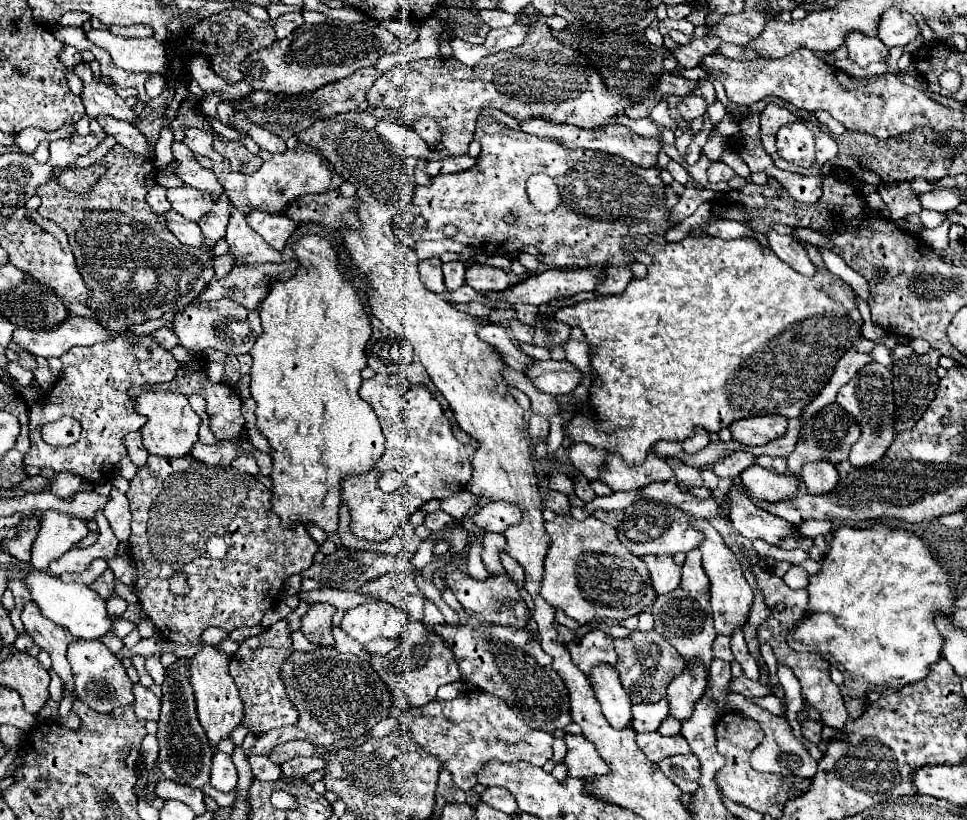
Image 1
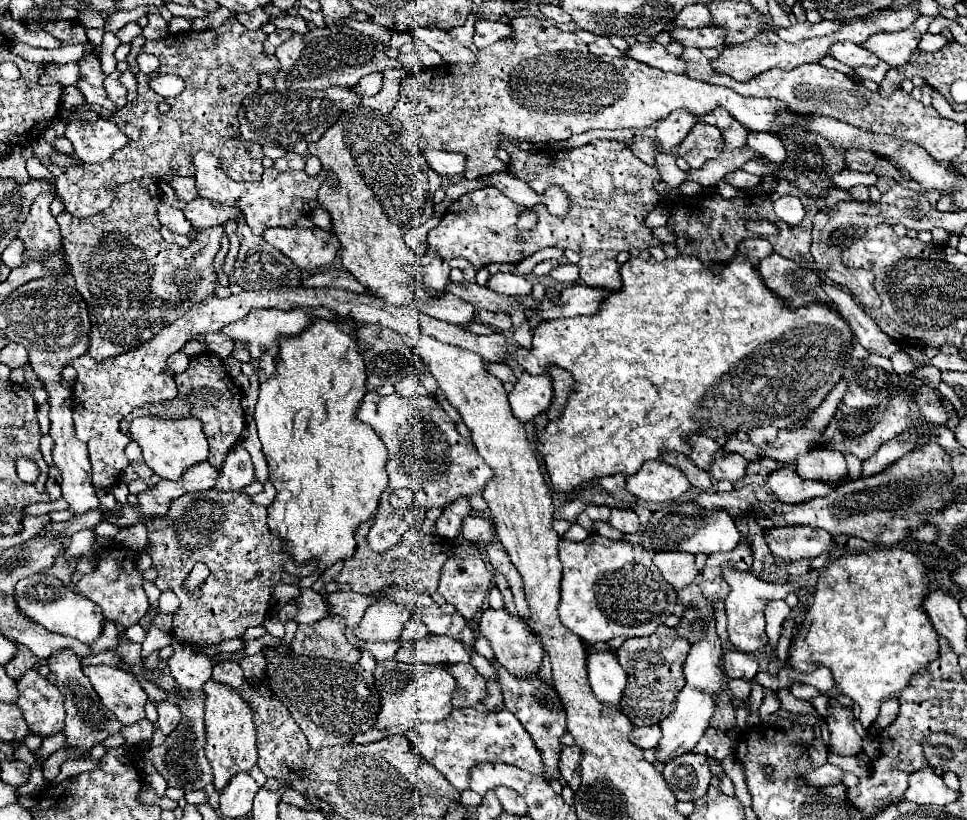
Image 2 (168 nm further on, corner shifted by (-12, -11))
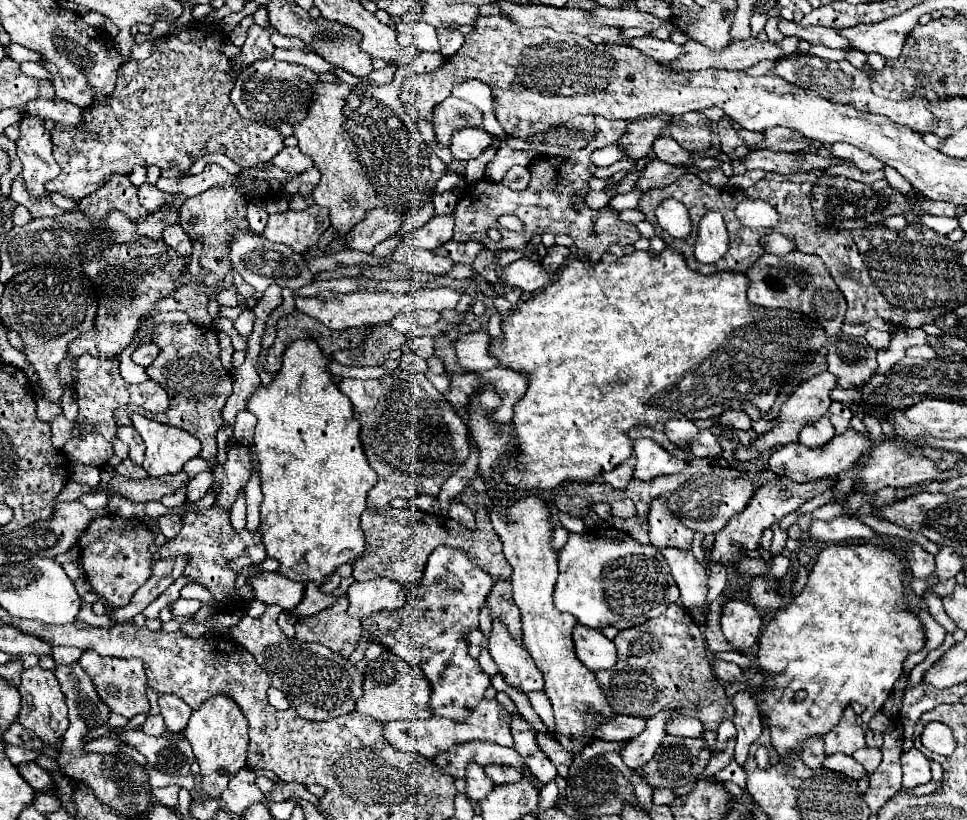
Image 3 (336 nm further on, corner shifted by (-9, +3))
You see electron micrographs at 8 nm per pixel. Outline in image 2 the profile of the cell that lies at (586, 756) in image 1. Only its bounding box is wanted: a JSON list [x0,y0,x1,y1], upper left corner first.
[558,746,580,792]

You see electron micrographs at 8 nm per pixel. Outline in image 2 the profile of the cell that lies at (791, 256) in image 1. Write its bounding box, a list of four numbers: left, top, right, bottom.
[824,284,898,356]

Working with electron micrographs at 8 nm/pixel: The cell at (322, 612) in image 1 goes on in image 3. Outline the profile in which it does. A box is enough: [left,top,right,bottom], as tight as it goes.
[295,596,361,656]

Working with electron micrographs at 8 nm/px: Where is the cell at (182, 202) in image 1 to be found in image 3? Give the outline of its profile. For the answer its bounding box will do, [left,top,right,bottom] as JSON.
[179,184,247,286]

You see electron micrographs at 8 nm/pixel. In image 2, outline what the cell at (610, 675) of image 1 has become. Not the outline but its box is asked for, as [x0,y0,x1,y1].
[586,650,626,704]

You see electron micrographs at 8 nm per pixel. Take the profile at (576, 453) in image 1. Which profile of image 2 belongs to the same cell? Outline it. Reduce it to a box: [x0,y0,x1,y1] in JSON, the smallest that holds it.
[600,474,636,502]

